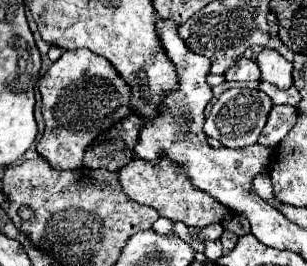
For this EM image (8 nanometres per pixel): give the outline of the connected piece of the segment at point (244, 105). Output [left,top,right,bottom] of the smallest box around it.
[203,88,273,148]

